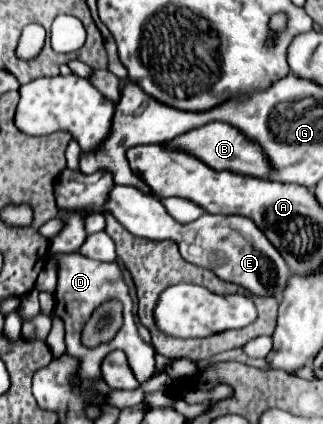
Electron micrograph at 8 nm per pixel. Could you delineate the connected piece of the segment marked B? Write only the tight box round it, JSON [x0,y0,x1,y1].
[162,122,270,178]

